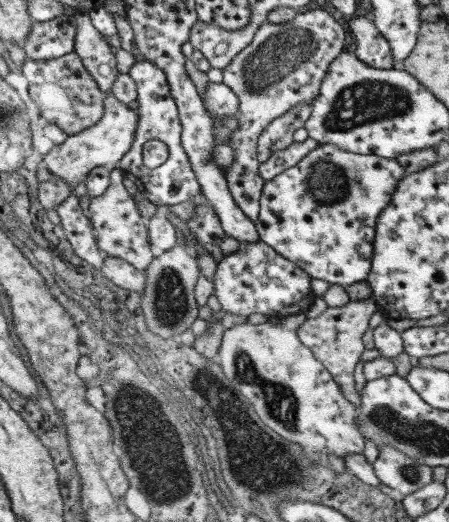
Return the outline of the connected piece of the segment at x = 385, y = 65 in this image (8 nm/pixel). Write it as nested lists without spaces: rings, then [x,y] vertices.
[[[366,16],[353,17],[349,22],[351,35],[356,39],[354,53],[361,62],[376,69],[392,69],[395,59],[388,40]]]

